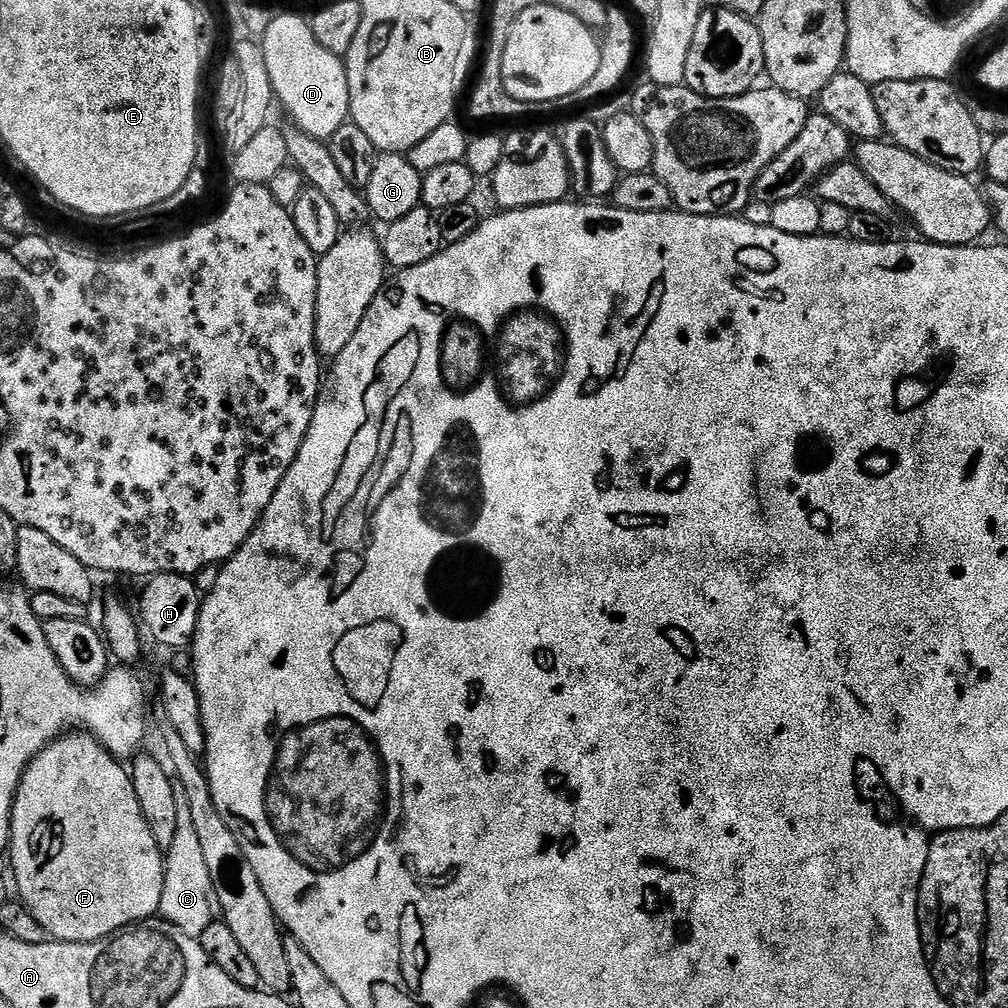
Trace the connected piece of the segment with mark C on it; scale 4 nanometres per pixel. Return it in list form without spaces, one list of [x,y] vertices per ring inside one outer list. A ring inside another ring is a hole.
[[[174,787],[174,802],[178,805],[178,820],[175,822],[174,842],[170,842],[164,858],[164,885],[159,915],[178,926],[182,934],[199,938],[202,930],[206,930],[206,926],[210,926],[214,919],[210,871],[206,867],[197,831],[194,830],[189,799],[182,787]]]

